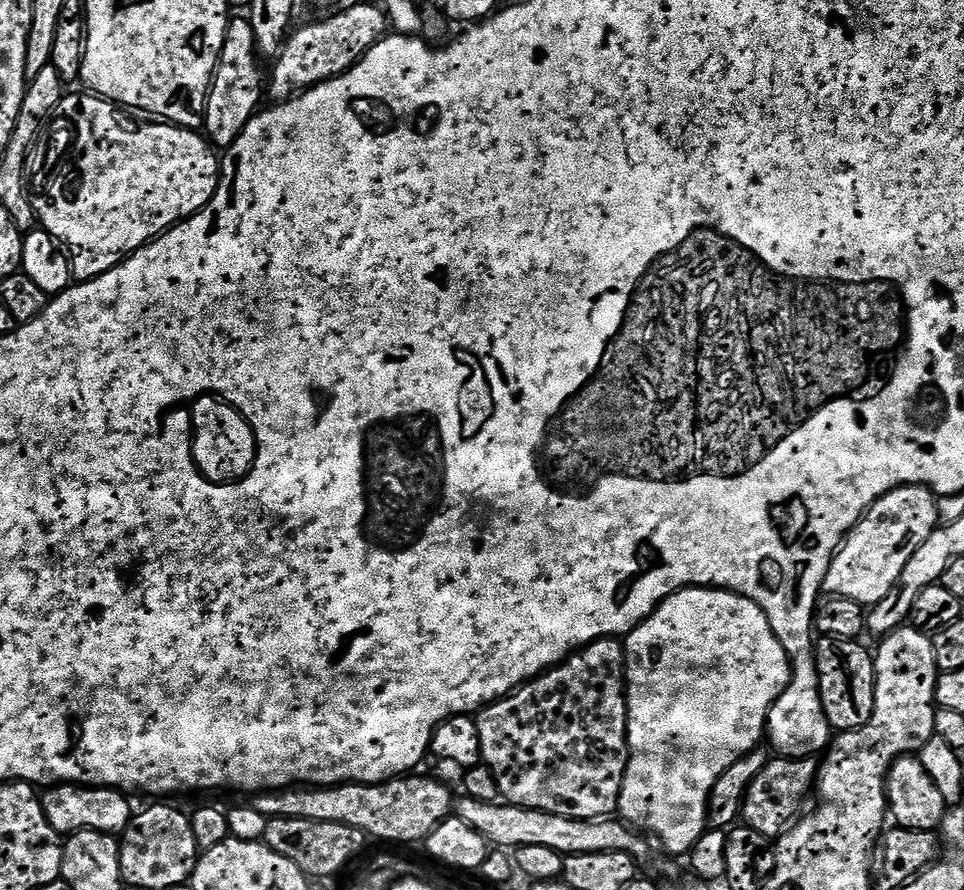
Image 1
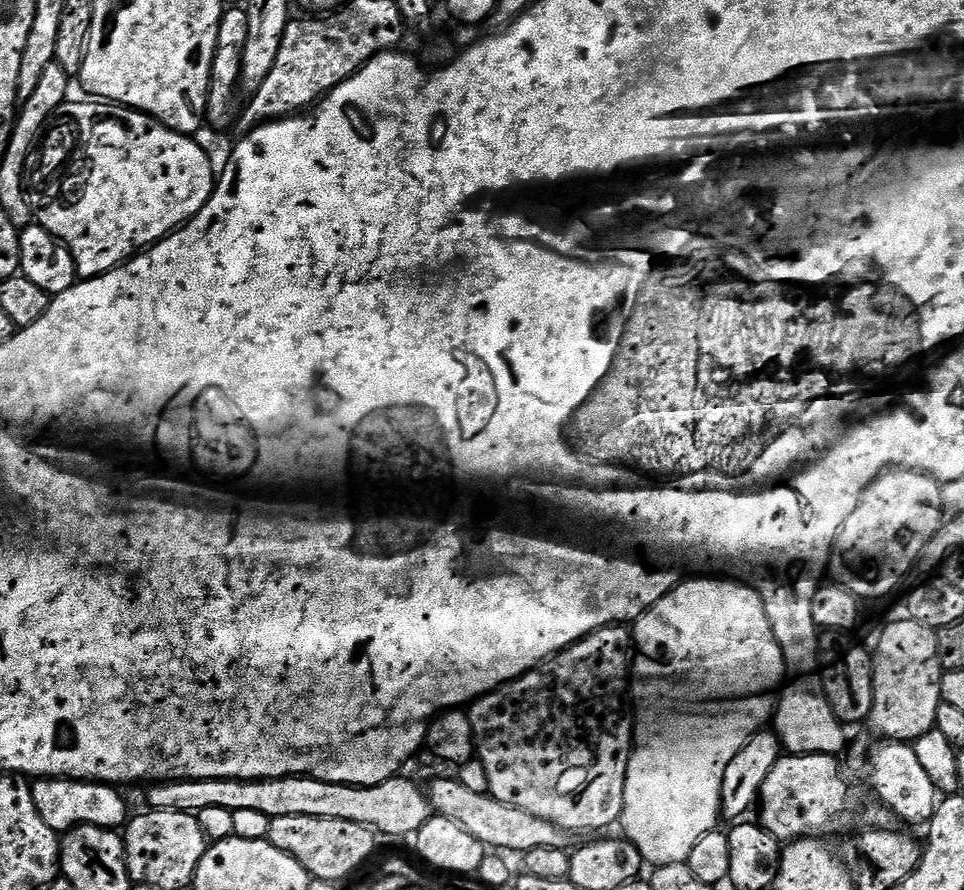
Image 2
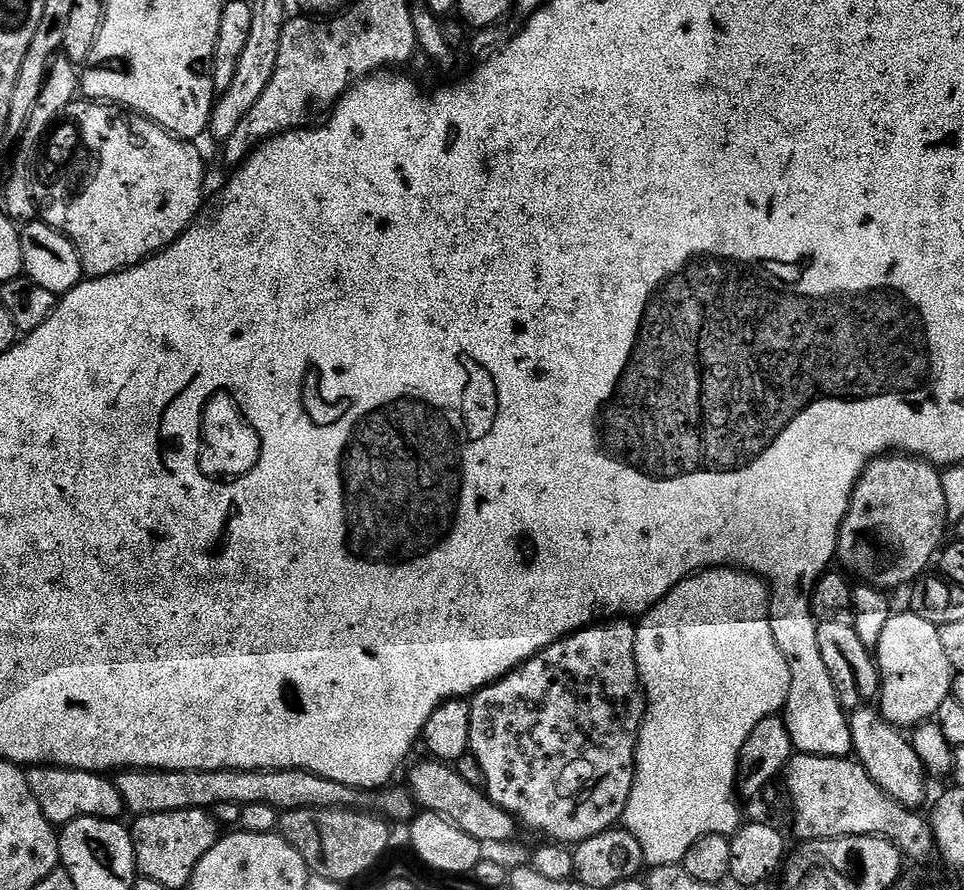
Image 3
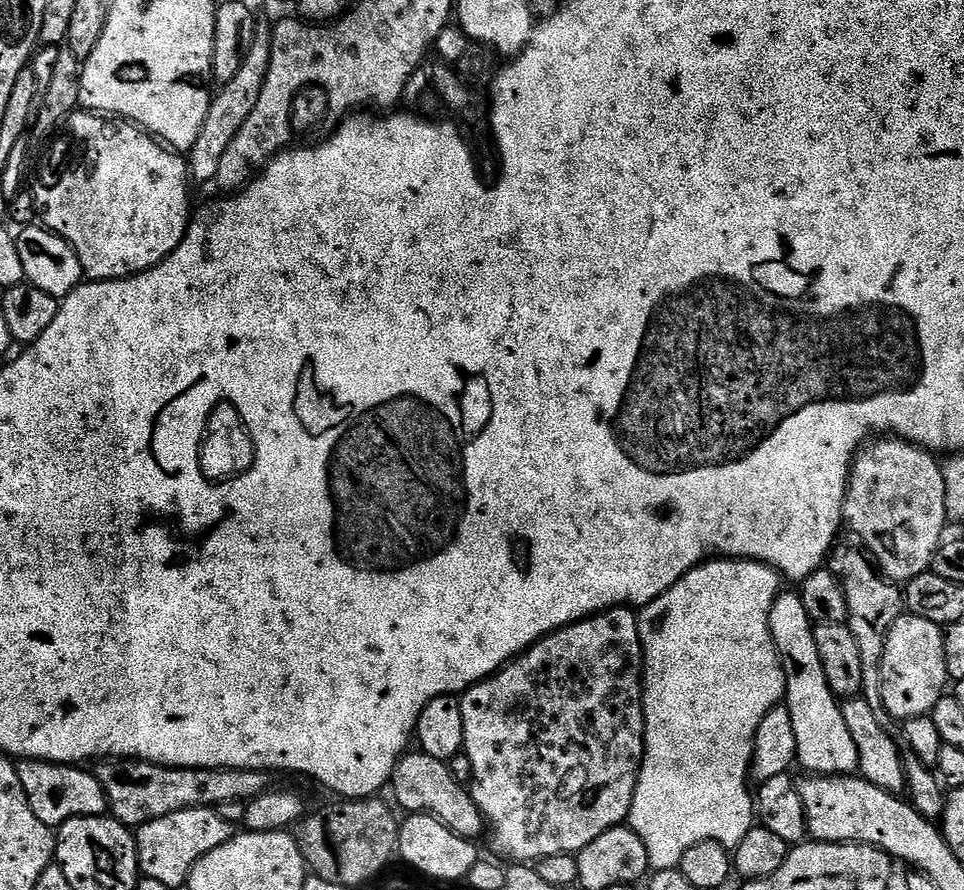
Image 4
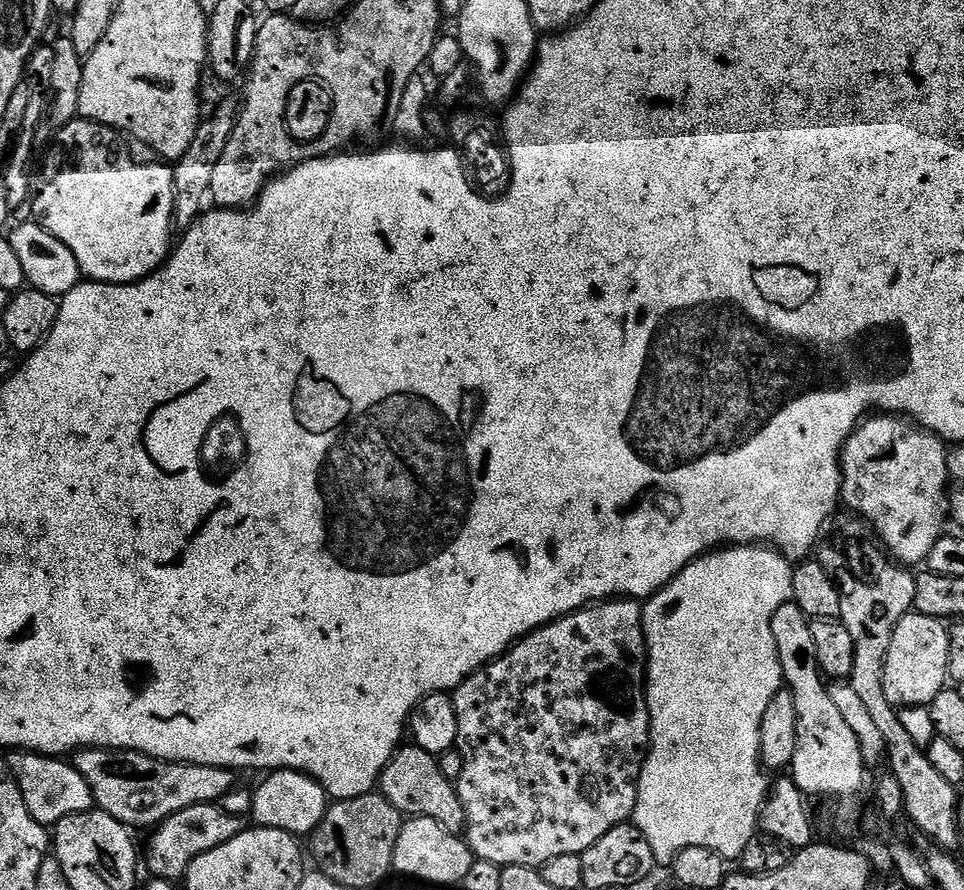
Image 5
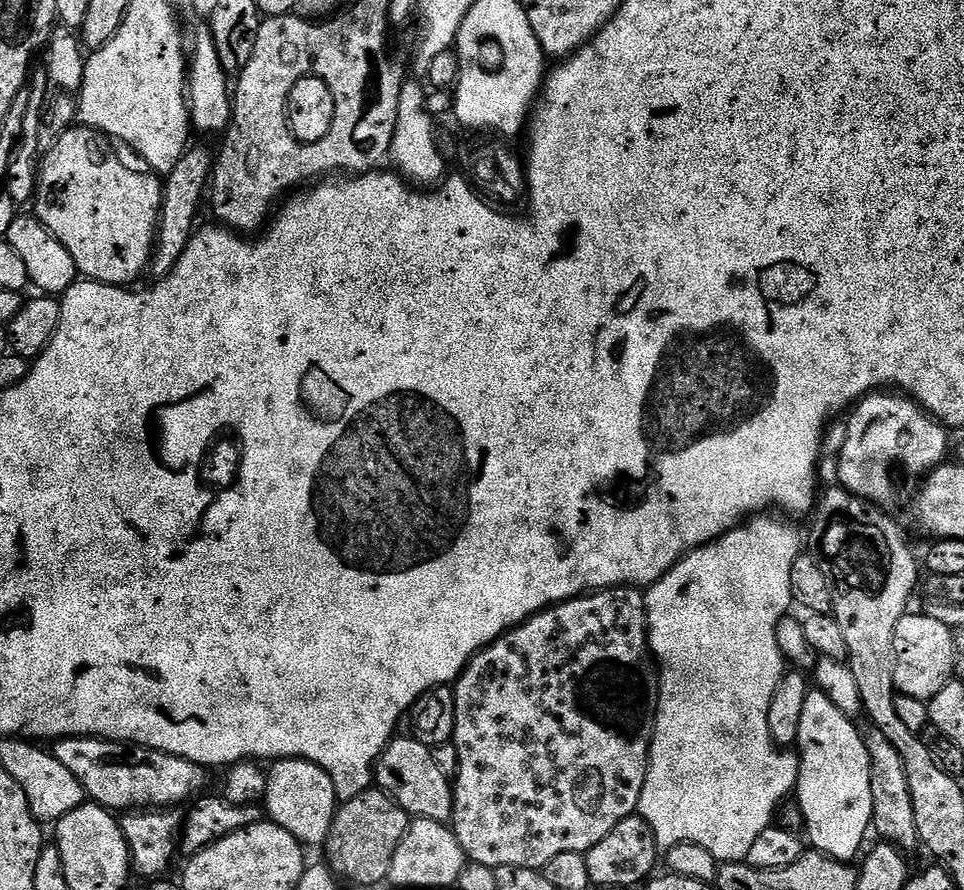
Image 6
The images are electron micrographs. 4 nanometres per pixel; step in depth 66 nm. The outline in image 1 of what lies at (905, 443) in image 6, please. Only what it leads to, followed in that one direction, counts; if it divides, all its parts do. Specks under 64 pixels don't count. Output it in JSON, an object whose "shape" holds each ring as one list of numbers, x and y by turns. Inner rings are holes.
{"shape":[[905,484,875,500,836,549,826,570,823,591,828,596,850,598,865,606,882,602,898,582,902,570,906,570,910,554,914,554,938,526,940,511,936,509,936,502,932,491,917,484]]}

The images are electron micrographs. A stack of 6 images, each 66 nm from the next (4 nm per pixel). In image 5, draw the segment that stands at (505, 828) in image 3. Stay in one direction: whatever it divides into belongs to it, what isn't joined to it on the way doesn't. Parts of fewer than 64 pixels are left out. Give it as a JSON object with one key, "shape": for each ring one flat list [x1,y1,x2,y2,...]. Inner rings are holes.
{"shape":[[401,746,390,758,380,775,379,795,385,796,405,817,434,818,446,830,460,834,465,831,464,807,456,793,456,785,440,769,440,761,415,746]]}

